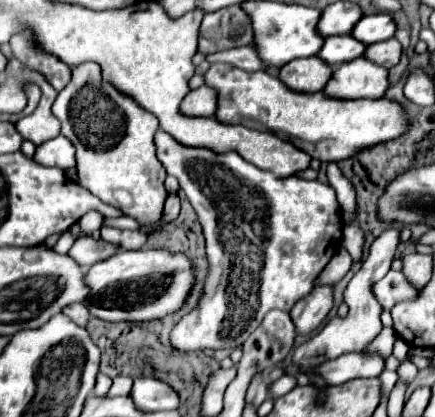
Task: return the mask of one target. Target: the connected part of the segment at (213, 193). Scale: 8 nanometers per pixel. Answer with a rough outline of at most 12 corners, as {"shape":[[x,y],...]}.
{"shape":[[156,132],[206,236],[182,352],[234,350],[342,242],[330,184]]}

